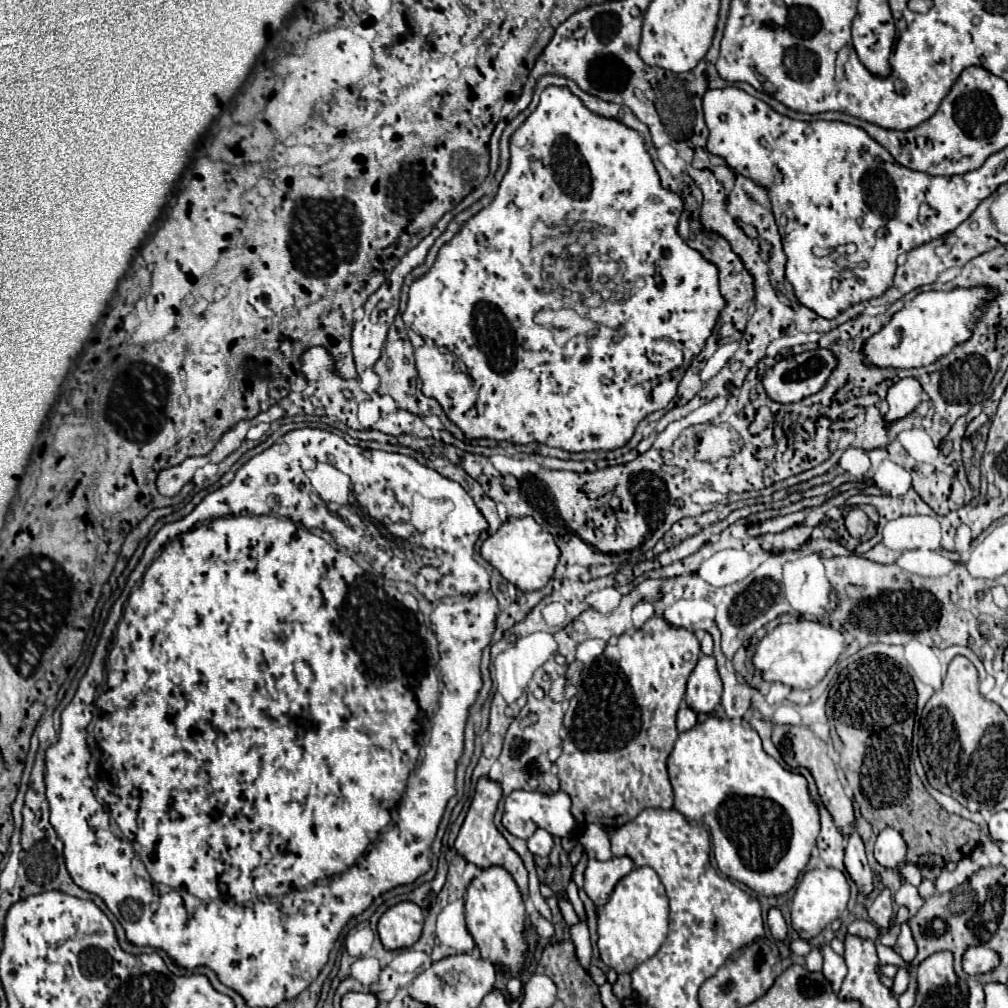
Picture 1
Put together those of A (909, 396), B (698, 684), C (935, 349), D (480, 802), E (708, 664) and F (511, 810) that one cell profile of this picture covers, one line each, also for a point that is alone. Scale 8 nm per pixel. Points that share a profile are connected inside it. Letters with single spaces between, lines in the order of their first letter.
A
B E
C
D
F

